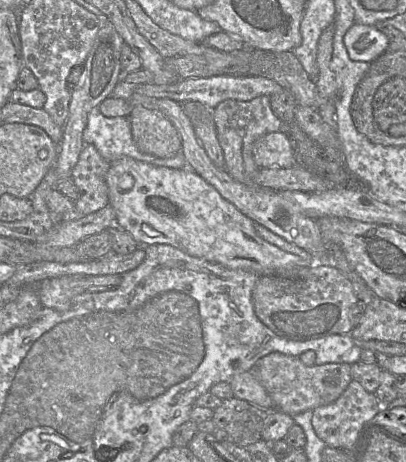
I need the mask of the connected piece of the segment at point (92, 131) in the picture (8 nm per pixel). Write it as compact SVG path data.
M98 107L93 108L83 131L85 144L92 144L108 162L122 157L131 157L155 166L180 169L186 167L182 151L170 157L157 157L140 152L133 140L128 117L106 117Z

